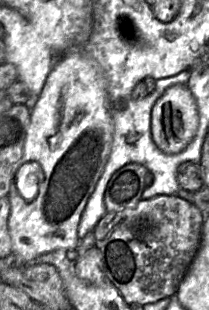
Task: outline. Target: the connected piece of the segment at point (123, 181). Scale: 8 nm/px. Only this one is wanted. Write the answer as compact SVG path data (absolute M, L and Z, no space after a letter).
M128 163L116 170L104 192L106 212L116 212L134 206L141 199L148 169L139 163Z

